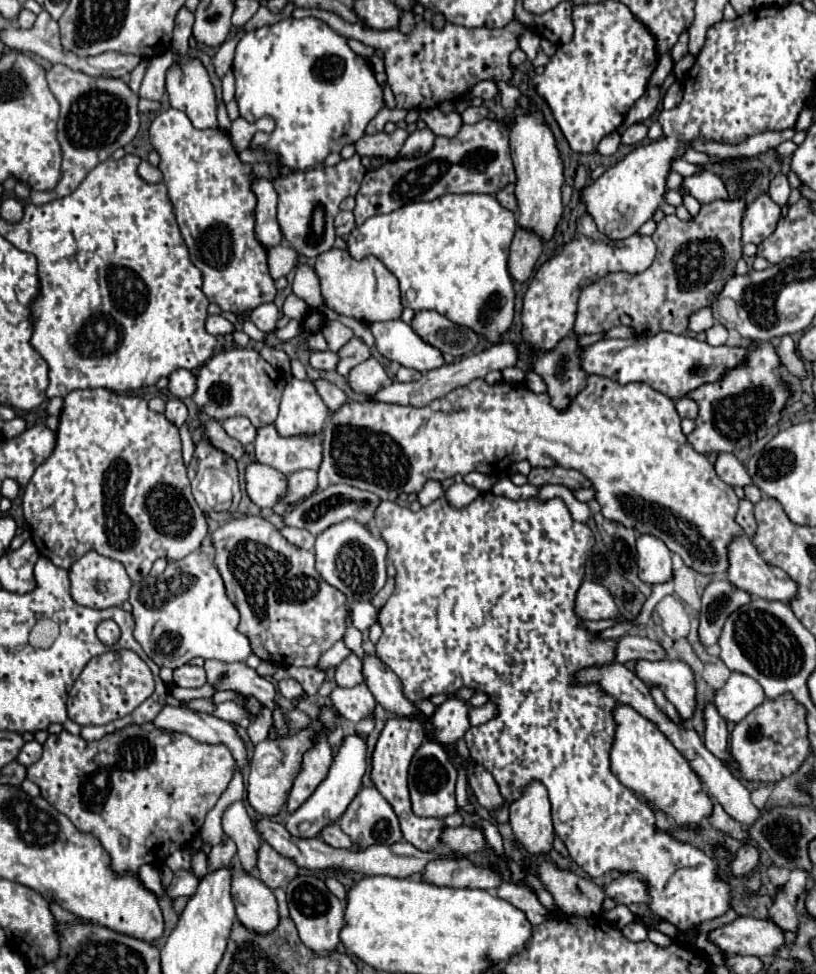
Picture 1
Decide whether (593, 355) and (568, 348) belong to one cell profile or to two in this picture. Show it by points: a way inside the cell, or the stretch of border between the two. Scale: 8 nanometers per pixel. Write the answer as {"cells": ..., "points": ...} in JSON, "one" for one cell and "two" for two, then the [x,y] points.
{"cells":"two","points":[[582,348],[579,357],[580,366],[583,368],[583,371],[585,371],[585,373],[588,373],[588,375]]}

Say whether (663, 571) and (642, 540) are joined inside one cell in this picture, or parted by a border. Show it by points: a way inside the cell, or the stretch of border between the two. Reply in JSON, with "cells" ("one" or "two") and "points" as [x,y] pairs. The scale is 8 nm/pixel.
{"cells":"one","points":[[662,571]]}

